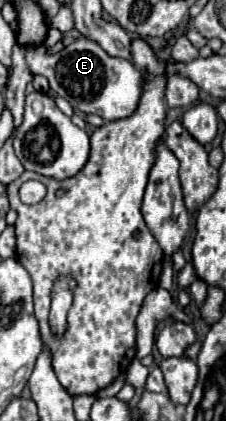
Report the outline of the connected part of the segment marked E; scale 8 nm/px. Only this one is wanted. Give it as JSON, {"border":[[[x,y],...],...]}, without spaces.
{"border":[[[83,36],[53,56],[49,56],[43,46],[29,48],[25,60],[29,70],[33,74],[43,74],[49,80],[51,90],[65,98],[75,112],[99,114],[109,122],[125,118],[137,108],[143,86],[143,72],[127,60],[107,56],[95,42]]]}

